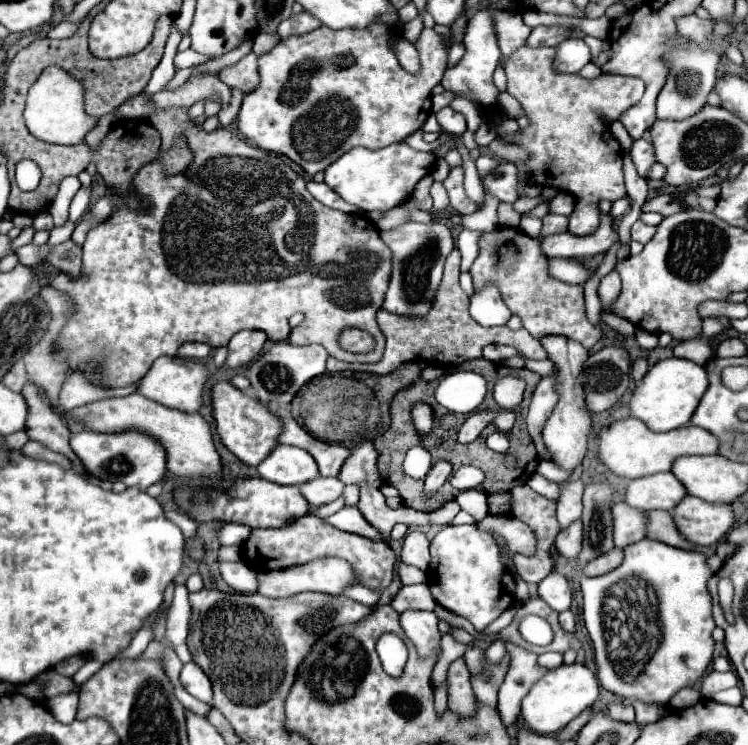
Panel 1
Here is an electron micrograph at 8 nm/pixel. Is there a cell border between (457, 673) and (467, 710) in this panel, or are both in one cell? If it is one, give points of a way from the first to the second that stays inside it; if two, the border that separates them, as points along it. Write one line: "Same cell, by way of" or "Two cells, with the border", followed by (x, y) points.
Same cell, by way of (456, 692)

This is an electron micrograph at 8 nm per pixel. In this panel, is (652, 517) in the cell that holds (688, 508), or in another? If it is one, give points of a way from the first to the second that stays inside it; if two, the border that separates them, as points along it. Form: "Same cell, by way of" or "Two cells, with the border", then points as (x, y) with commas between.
Two cells, with the border (669, 511), (670, 516), (672, 516), (674, 524), (678, 529), (678, 532), (683, 536), (683, 539), (686, 539), (694, 548)

